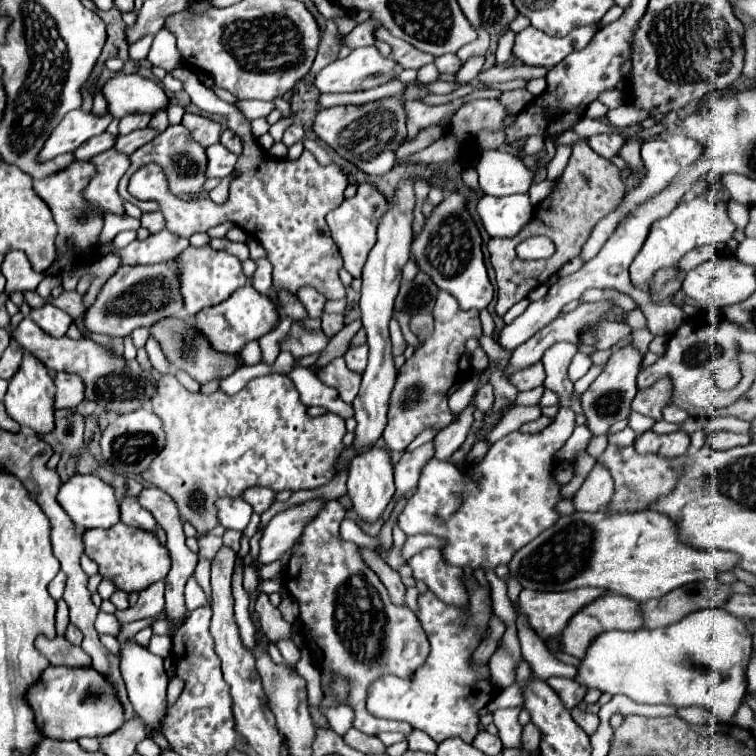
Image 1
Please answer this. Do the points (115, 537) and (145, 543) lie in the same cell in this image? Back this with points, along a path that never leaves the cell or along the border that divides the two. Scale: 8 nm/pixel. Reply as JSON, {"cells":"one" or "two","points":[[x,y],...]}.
{"cells":"one","points":[[145,545]]}

